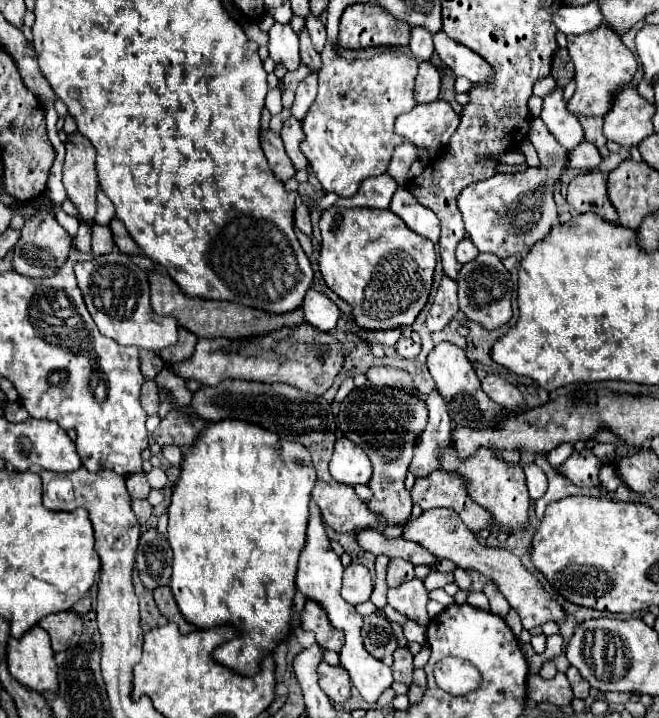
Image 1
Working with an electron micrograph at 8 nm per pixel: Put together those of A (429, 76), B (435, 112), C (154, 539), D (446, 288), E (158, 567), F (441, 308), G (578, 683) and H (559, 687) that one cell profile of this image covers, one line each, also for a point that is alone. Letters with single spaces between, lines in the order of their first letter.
A
B
C E
D F
G
H

